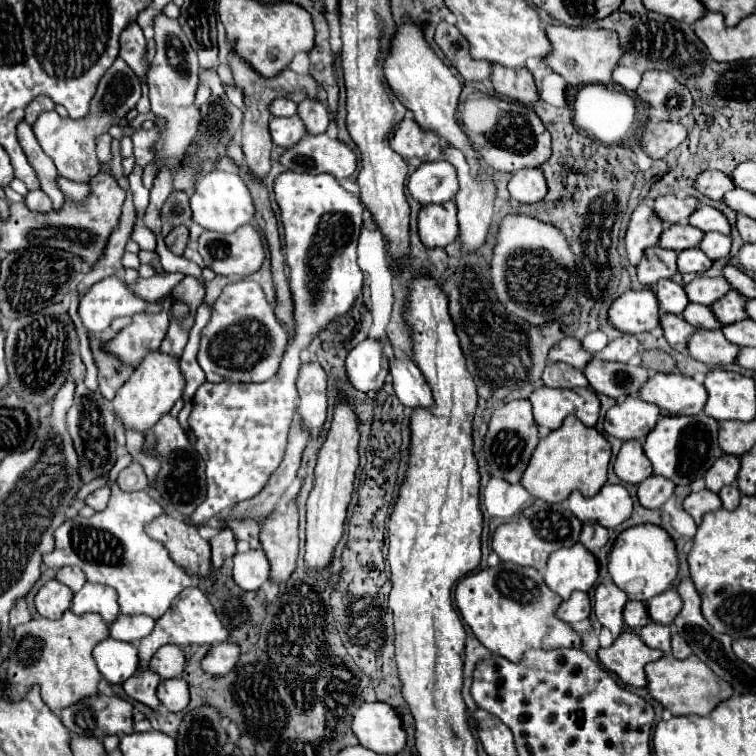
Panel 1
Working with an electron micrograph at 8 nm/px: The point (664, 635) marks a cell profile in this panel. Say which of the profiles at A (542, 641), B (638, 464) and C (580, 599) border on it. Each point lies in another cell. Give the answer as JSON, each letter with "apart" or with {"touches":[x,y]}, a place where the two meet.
{"A":"apart","B":"apart","C":"apart"}

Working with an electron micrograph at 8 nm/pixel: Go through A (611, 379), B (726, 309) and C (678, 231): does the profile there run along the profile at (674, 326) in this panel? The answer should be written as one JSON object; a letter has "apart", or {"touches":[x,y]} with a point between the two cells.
{"A":"apart","B":"apart","C":"apart"}

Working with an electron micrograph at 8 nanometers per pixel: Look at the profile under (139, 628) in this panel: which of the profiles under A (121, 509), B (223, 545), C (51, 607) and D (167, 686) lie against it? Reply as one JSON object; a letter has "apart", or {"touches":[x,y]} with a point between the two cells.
{"A":{"touches":[139,614]},"B":"apart","C":"apart","D":"apart"}

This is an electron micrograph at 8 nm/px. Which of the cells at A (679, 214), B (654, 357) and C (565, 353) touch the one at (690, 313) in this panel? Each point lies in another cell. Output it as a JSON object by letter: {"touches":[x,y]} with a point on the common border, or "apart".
{"A":"apart","B":"apart","C":"apart"}

